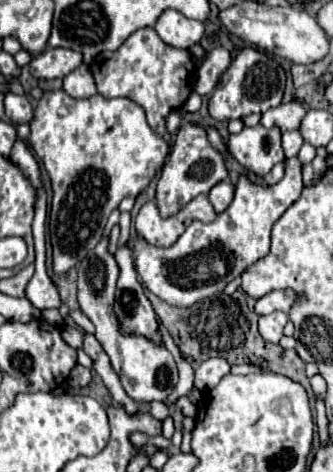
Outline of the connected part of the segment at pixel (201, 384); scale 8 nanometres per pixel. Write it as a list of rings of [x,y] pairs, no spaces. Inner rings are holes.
[[[206,359],[196,367],[196,377],[194,377],[194,387],[198,391],[208,391],[214,385],[218,385],[218,381],[230,373],[230,365],[224,359]]]

